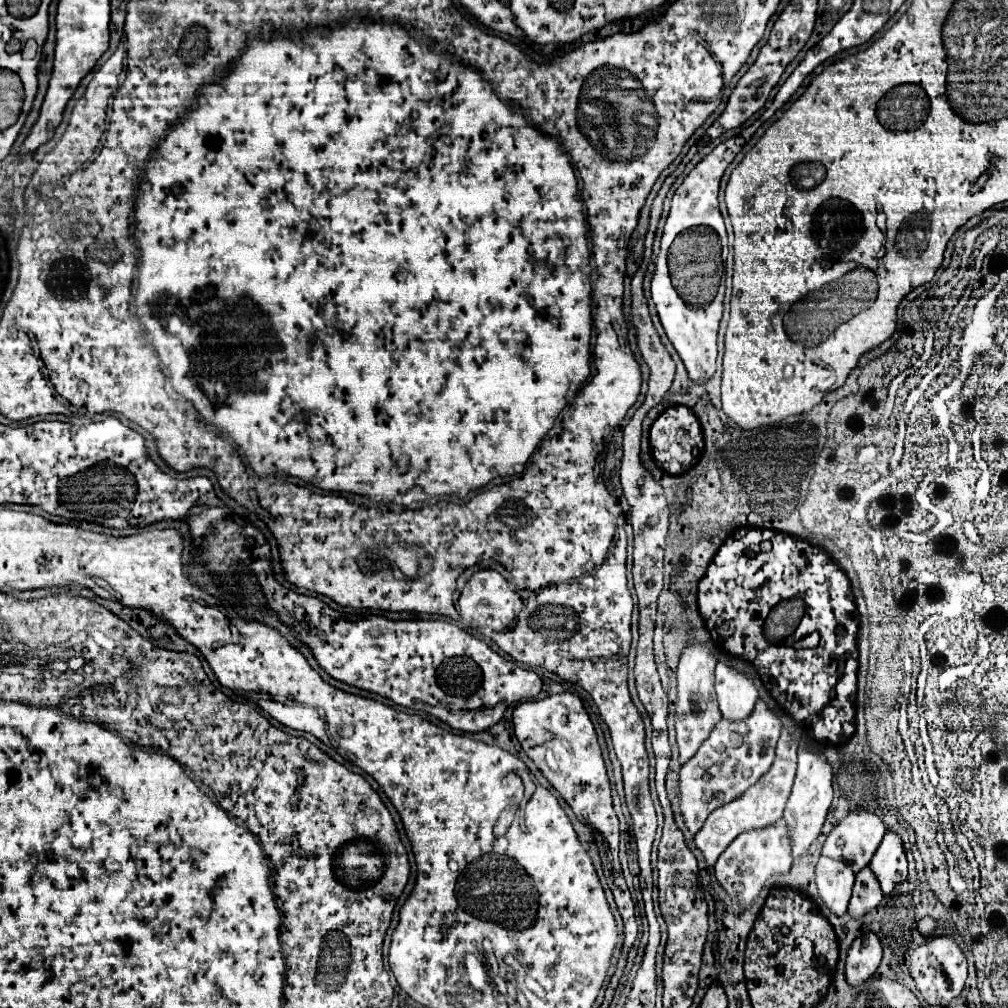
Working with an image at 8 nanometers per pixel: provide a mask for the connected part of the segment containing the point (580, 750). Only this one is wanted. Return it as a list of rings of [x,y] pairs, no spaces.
[[[569,692],[565,694],[555,694],[547,696],[543,700],[533,700],[533,702],[523,702],[515,708],[513,712],[513,726],[515,726],[515,736],[519,744],[523,746],[525,754],[535,762],[535,766],[543,772],[543,776],[551,782],[551,786],[561,794],[561,798],[573,808],[575,816],[593,826],[603,838],[599,856],[603,860],[603,870],[605,876],[613,880],[609,884],[615,902],[619,906],[619,912],[625,922],[625,942],[623,942],[623,952],[617,964],[617,972],[611,980],[619,980],[623,976],[625,964],[627,964],[627,954],[633,948],[633,942],[637,938],[637,920],[635,920],[635,910],[631,902],[631,894],[627,890],[625,878],[621,874],[621,864],[619,864],[619,820],[617,814],[611,806],[611,786],[607,780],[601,748],[595,736],[595,728],[581,704],[581,700]]]

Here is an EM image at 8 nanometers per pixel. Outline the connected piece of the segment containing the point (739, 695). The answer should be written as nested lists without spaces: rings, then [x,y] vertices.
[[[721,662],[715,668],[715,694],[723,718],[731,722],[741,722],[751,716],[755,702],[759,700],[753,682]]]

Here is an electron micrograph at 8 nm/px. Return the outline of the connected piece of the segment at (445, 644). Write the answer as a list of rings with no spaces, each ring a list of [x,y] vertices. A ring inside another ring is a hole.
[[[373,616],[361,620],[349,620],[347,642],[315,642],[313,656],[335,680],[357,686],[361,690],[371,690],[379,696],[393,700],[395,704],[413,708],[413,710],[431,710],[429,714],[443,720],[455,730],[461,732],[483,732],[497,724],[505,710],[523,700],[531,700],[541,692],[541,678],[533,670],[525,670],[515,662],[507,662],[497,652],[493,652],[483,640],[467,634],[459,626],[443,620],[387,620],[375,616],[375,624],[389,628],[387,632],[373,636]]]

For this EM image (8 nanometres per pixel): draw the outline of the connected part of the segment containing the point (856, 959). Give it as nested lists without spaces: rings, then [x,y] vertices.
[[[873,932],[859,936],[851,944],[847,954],[847,968],[845,968],[847,984],[849,986],[865,984],[877,972],[881,964],[881,954],[883,954],[881,942]]]

